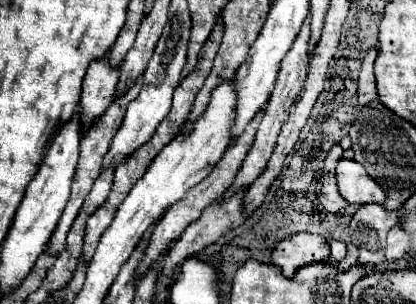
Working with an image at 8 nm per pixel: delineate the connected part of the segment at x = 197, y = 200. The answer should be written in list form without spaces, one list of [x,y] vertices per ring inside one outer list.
[[[258,111],[258,115],[246,125],[246,131],[224,151],[222,159],[214,165],[214,171],[210,171],[210,175],[208,175],[202,183],[194,185],[194,189],[186,191],[186,195],[184,195],[178,203],[174,203],[174,207],[170,207],[170,211],[162,217],[162,221],[160,221],[160,223],[156,225],[156,229],[152,231],[150,243],[148,243],[148,247],[146,247],[146,251],[144,251],[144,259],[142,259],[140,265],[138,265],[138,273],[136,273],[138,277],[142,277],[142,275],[146,273],[146,269],[154,263],[154,259],[168,247],[170,239],[180,239],[184,227],[188,227],[192,221],[196,221],[196,219],[202,215],[202,211],[204,211],[212,201],[216,201],[216,199],[230,187],[230,183],[234,181],[234,177],[236,177],[236,173],[238,173],[238,169],[240,169],[240,165],[242,165],[242,161],[244,161],[248,149],[252,147],[252,139],[254,139],[254,133],[256,133],[258,123],[260,123],[260,119],[262,119],[262,113],[264,113],[264,111]]]

